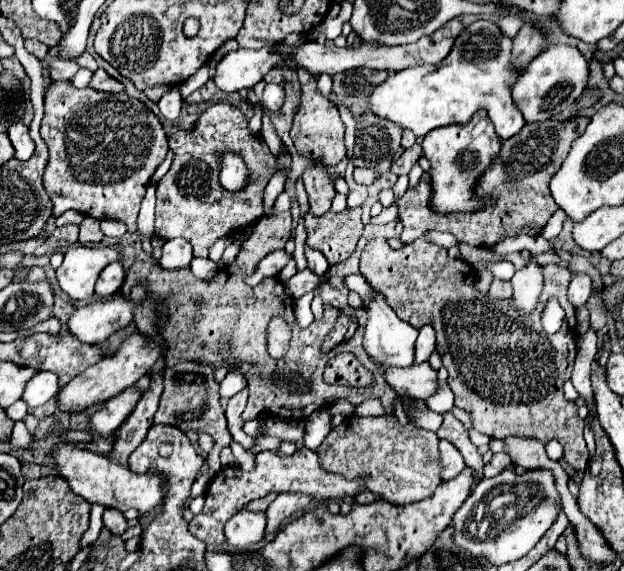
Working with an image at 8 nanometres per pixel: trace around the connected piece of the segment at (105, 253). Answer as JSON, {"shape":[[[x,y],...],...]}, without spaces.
{"shape":[[[70,247],[64,263],[56,269],[60,289],[76,301],[92,299],[98,275],[108,263],[118,259],[120,253],[112,247]]]}

